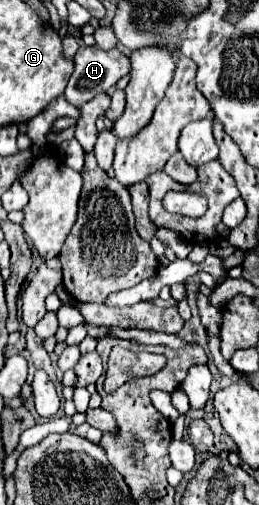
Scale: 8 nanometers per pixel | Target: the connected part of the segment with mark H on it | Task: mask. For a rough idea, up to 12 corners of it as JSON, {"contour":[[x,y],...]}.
{"contour":[[80,46],[64,96],[82,106],[128,72],[118,48]]}

